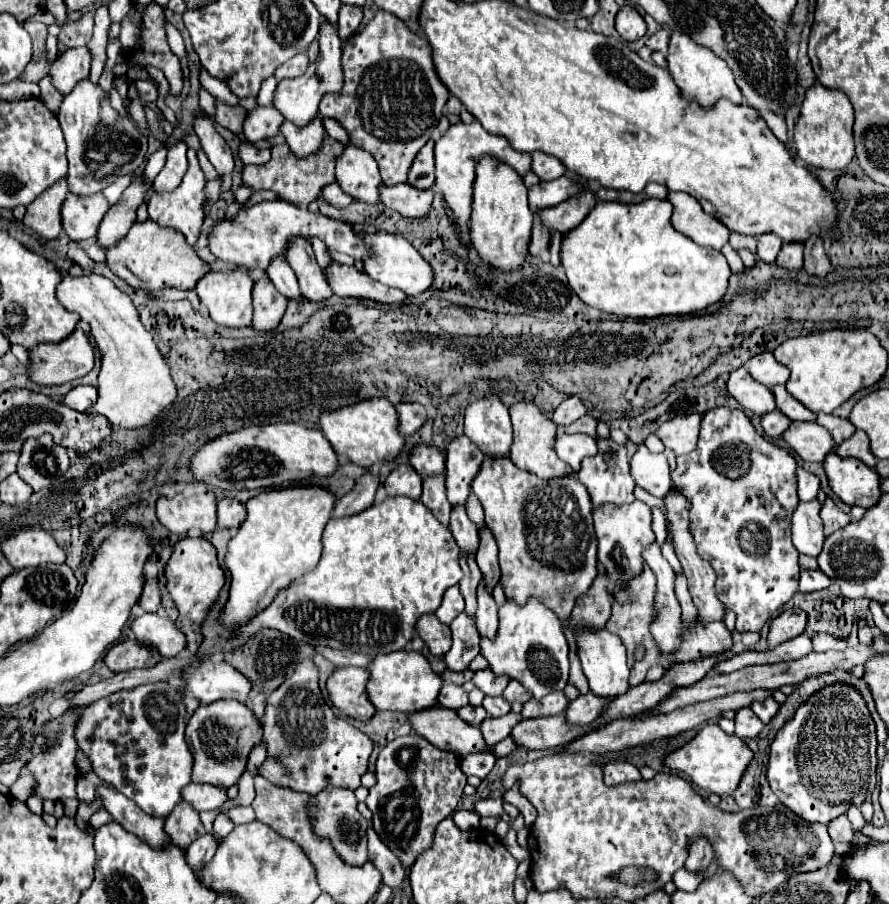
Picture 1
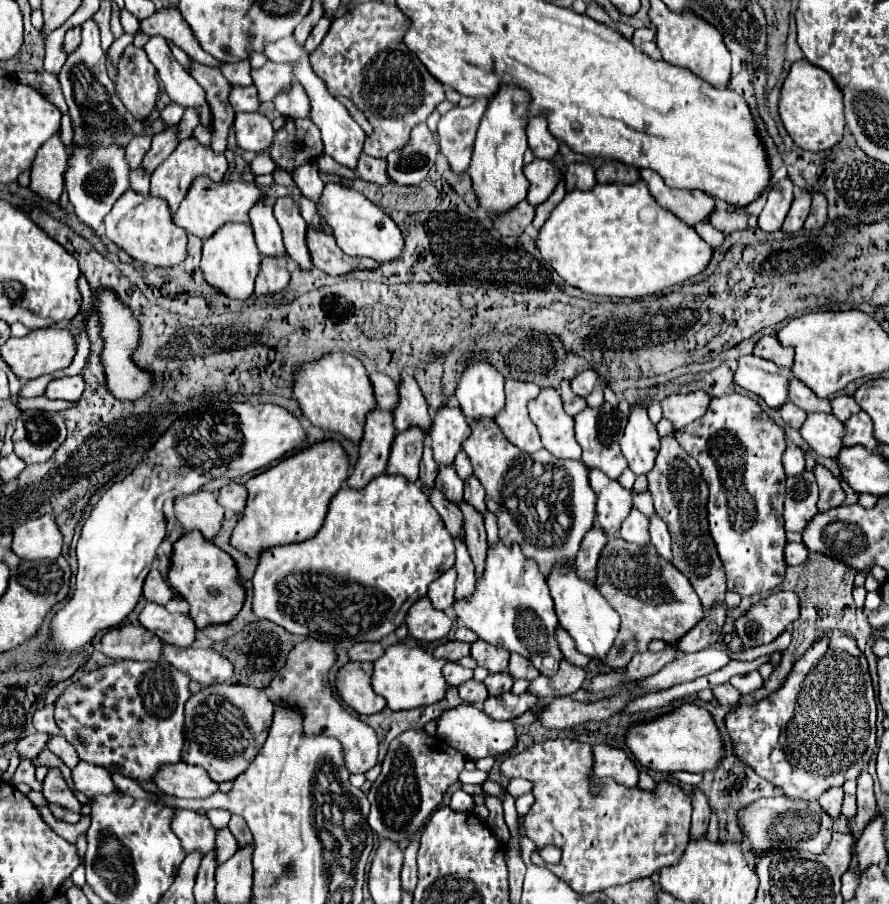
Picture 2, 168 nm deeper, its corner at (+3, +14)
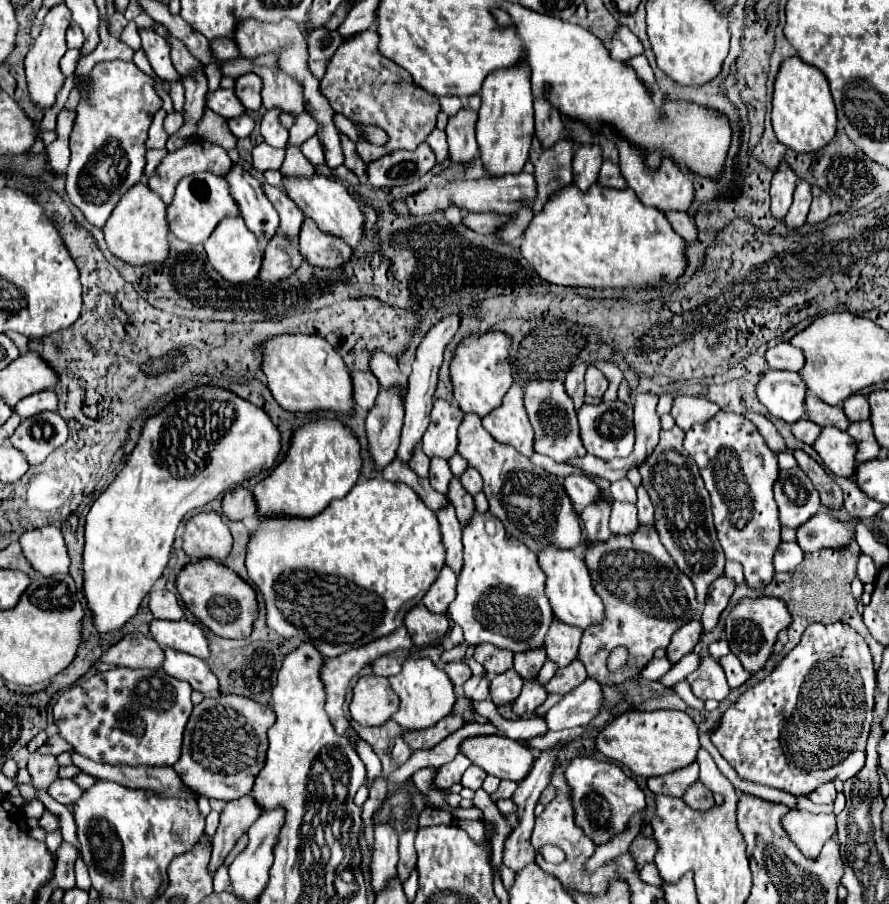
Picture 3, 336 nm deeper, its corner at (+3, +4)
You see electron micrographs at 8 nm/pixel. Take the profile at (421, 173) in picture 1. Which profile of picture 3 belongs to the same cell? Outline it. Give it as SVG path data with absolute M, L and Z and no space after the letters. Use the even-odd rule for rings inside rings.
M422 142L416 150L406 152L398 150L380 158L378 162L368 164L368 182L376 188L392 188L392 186L406 186L416 182L420 176L430 172L436 164L432 148Z

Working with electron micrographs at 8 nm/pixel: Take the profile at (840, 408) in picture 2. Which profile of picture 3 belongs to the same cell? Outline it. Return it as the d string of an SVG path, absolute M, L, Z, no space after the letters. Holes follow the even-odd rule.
M850 396L846 402L844 402L844 412L846 412L846 418L850 422L860 422L860 420L868 420L870 418L870 410L868 410L868 402L864 396Z

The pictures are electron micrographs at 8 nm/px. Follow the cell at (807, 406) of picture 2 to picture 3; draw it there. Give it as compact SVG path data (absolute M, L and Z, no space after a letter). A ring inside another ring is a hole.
M806 392L806 418L816 422L818 426L834 426L840 430L848 428L848 420L842 406L828 406L808 392Z

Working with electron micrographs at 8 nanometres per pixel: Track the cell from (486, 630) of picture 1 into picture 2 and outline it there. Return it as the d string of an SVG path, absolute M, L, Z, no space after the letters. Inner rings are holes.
M460 500L458 508L464 514L464 538L468 544L468 552L476 564L476 576L482 576L482 564L484 564L484 554L486 554L484 518L478 514L478 510L470 508L466 500Z

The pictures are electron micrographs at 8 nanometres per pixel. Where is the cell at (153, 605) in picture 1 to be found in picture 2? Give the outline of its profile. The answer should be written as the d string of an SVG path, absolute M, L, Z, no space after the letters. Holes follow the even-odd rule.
M152 568L150 574L146 576L146 582L144 582L144 598L148 602L156 602L160 606L166 606L174 598L174 592L170 590L170 586L164 580L164 576L156 568Z

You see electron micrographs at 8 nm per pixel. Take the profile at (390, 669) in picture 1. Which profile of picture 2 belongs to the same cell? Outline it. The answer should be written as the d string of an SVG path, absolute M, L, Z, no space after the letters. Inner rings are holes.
M392 644L382 658L374 662L374 676L372 688L376 694L386 698L390 710L410 710L420 706L430 706L440 702L446 696L448 684L442 676L442 666L446 662L434 658L430 652L422 650L420 646L406 646L406 644Z

